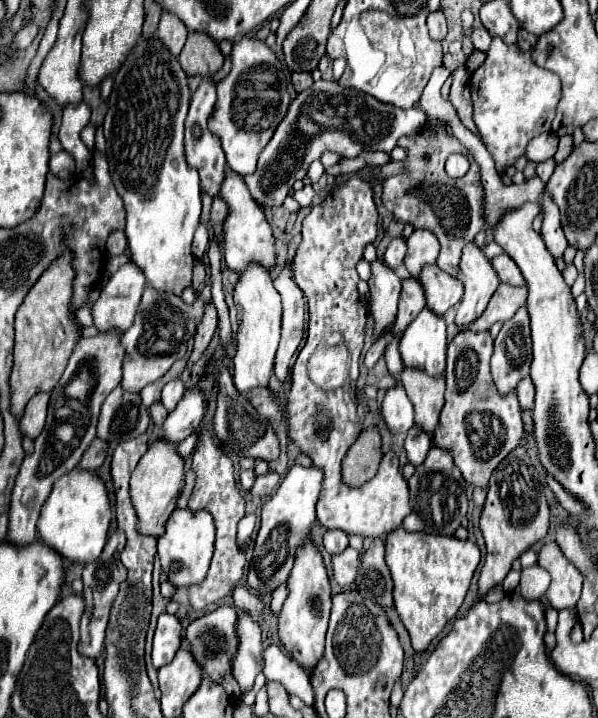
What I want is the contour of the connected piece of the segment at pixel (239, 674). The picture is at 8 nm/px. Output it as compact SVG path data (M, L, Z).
M242 613L238 619L238 635L240 635L240 651L236 653L234 679L240 687L240 695L246 695L252 689L256 675L264 667L264 657L262 657L264 649L260 641L258 621Z

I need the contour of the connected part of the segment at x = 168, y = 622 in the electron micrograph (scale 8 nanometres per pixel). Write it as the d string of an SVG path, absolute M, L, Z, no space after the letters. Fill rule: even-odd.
M162 613L158 617L158 625L156 625L156 633L154 633L154 645L152 645L152 665L156 669L168 665L176 651L180 649L180 621L174 615Z

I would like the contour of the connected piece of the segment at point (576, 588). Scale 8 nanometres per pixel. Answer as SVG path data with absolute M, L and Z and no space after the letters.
M548 541L538 551L538 565L546 569L552 577L546 597L554 609L574 609L580 599L582 575L580 571L562 555L554 541Z

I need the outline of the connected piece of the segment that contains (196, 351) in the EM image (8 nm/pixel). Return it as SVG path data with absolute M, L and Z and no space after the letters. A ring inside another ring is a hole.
M212 301L206 303L206 311L204 311L204 319L194 335L194 347L192 347L192 353L190 353L190 359L188 359L188 365L192 365L194 361L200 359L200 355L206 351L212 335L216 333L216 327L218 327L218 311L214 307Z

